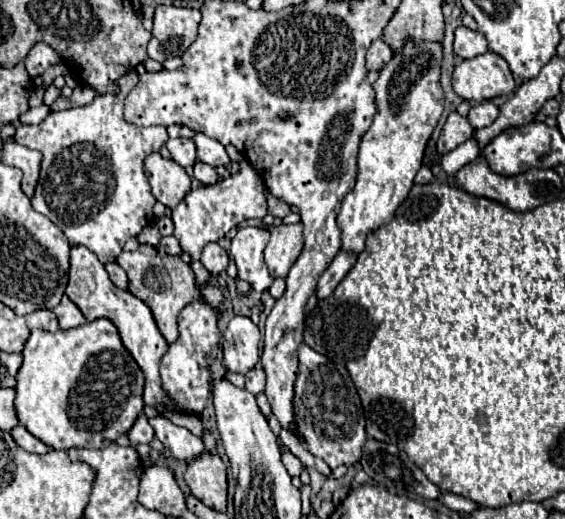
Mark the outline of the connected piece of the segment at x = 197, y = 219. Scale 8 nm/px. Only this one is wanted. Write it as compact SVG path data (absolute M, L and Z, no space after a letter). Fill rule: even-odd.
M240 161L238 173L214 185L192 189L172 209L172 221L174 221L172 235L178 239L184 253L188 253L192 259L198 259L206 243L222 239L232 227L238 227L244 219L254 219L254 217L262 219L266 213L268 213L268 205L266 205L266 195L264 195L264 185L260 175L248 161Z

